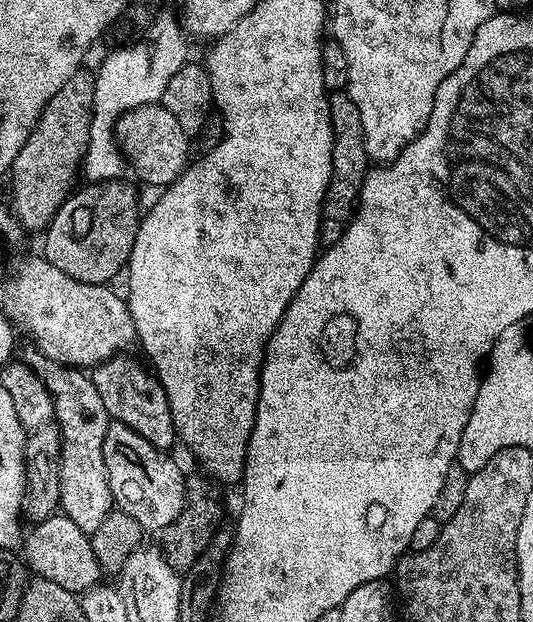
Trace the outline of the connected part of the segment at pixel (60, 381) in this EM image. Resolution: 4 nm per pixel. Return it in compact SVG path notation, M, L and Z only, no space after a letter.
M36 355L33 361L35 373L43 384L51 391L55 403L54 423L60 430L61 446L60 460L60 498L58 507L62 515L68 516L76 526L81 526L85 533L92 533L105 522L105 518L113 510L111 491L109 490L109 474L105 474L105 430L109 423L109 417L105 410L105 402L101 402L101 394L97 394L97 386L93 386L90 375L78 368L69 368L65 364L56 364L54 360L46 356Z

